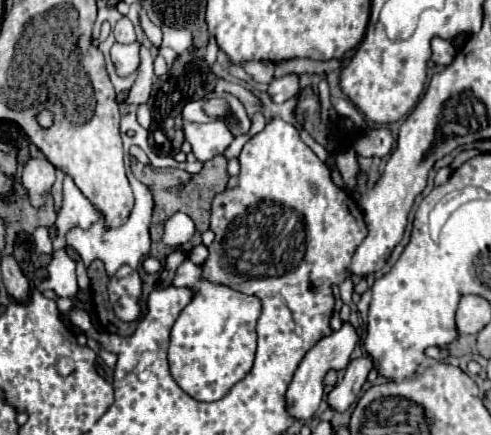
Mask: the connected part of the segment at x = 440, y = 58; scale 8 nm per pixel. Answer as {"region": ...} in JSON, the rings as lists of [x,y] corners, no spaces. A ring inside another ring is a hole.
{"region":[[[434,38],[432,40],[432,60],[436,64],[448,66],[454,60],[454,54],[456,54],[456,50],[448,40],[444,40],[444,38]]]}

